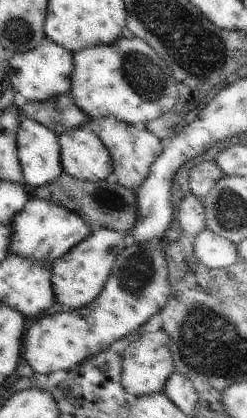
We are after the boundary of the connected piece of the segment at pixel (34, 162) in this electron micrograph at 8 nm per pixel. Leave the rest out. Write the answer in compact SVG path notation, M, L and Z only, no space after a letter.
M26 114L17 133L18 159L28 188L55 181L63 173L59 136Z

